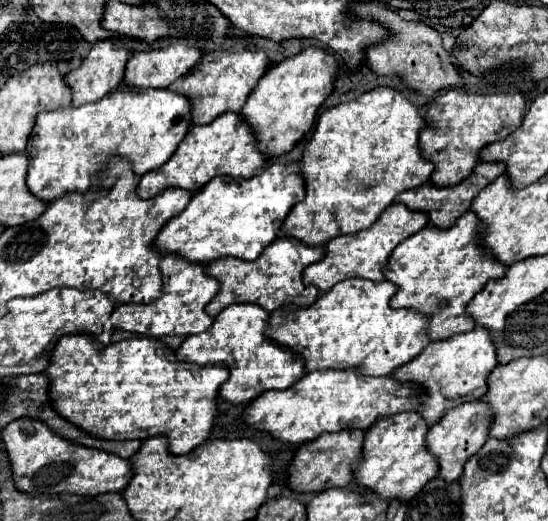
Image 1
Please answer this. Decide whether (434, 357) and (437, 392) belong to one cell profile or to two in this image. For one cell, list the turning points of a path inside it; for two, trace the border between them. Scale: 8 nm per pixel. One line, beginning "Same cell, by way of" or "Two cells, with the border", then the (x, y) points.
Same cell, by way of (444, 363), (434, 376)

